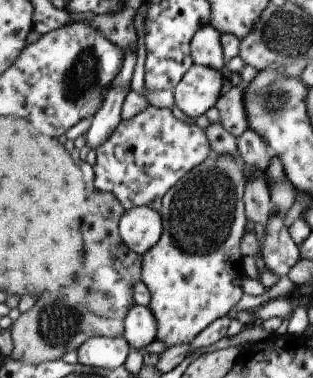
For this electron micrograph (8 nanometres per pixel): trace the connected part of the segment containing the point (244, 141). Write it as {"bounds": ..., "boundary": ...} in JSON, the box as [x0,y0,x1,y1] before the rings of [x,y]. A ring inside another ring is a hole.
{"bounds":[236,129,271,172],"boundary":[[[245,129],[236,138],[236,154],[247,167],[257,167],[263,172],[270,159],[271,151],[264,140],[253,130]]]}

